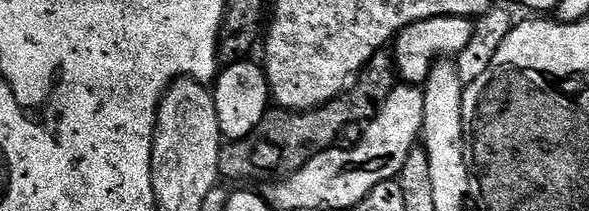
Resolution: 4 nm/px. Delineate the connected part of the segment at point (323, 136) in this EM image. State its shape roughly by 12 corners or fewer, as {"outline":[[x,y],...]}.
{"outline":[[374,54],[346,94],[309,112],[270,111],[219,154],[229,180],[284,178],[372,120],[395,87]]}

